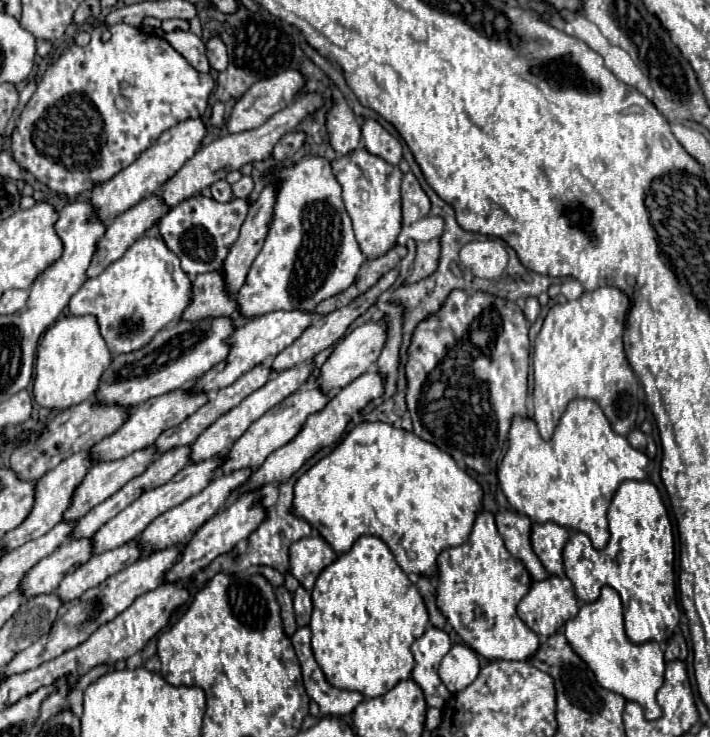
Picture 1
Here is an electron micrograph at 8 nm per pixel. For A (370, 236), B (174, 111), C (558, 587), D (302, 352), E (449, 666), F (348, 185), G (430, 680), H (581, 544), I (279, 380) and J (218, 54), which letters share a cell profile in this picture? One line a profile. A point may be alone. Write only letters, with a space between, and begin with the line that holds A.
A F
B
C
D
E
G
H
I
J

